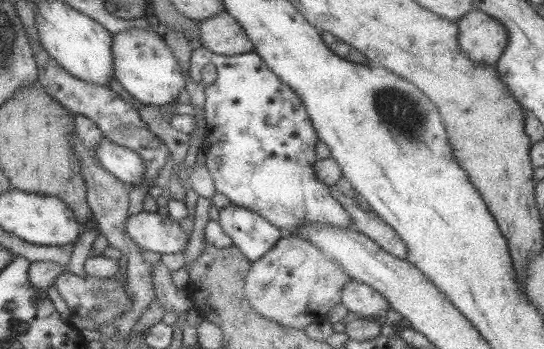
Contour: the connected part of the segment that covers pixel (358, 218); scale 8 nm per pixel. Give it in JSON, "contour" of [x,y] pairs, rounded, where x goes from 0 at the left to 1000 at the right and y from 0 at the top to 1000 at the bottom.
{"contour":[[[616,527],[603,536],[607,562],[623,579],[632,593],[632,605],[643,616],[643,630],[647,630],[643,656],[671,670],[700,713],[728,739],[744,742],[748,736],[746,702],[724,659],[717,656],[717,648],[711,648],[691,613],[665,605],[643,564],[625,553]]]}

